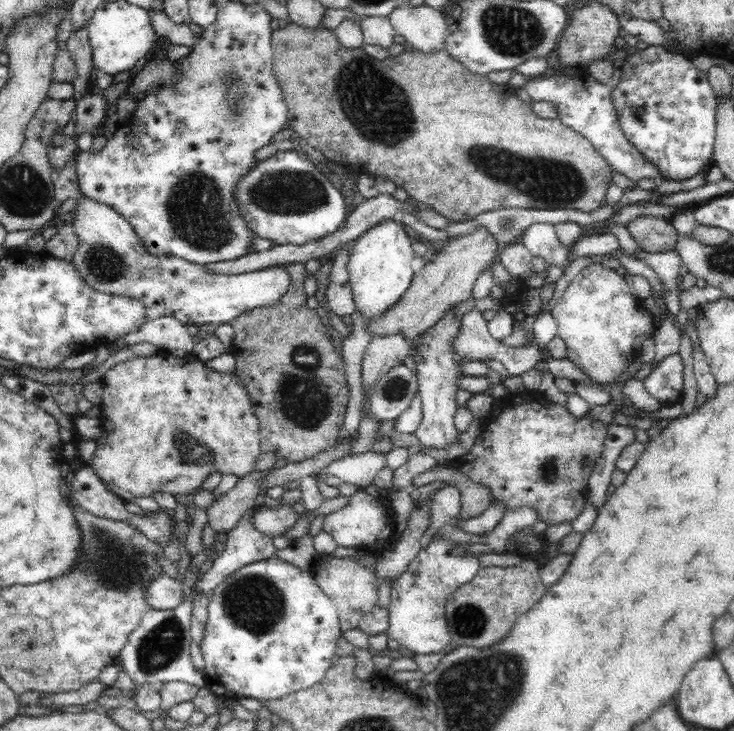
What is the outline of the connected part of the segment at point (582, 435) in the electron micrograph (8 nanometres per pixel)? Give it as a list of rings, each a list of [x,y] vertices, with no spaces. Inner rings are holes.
[[[508,392],[502,400],[496,402],[492,414],[484,420],[474,450],[468,456],[452,462],[452,468],[464,474],[468,482],[488,488],[492,494],[492,504],[502,504],[506,512],[530,508],[536,512],[540,522],[548,524],[548,528],[556,524],[572,524],[588,502],[588,482],[606,450],[608,430],[610,424],[594,420],[590,412],[574,418],[566,406],[548,404],[546,398],[538,392]]]

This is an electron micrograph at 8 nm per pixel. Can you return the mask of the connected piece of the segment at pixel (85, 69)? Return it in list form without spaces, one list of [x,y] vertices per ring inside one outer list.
[[[86,22],[84,26],[80,26],[78,30],[72,32],[70,40],[68,40],[68,52],[76,62],[76,70],[78,70],[78,78],[72,82],[76,86],[76,96],[84,96],[86,88],[88,88],[88,76],[94,70],[94,62],[92,62],[92,44],[90,44],[90,34],[88,34],[88,26],[90,22]]]

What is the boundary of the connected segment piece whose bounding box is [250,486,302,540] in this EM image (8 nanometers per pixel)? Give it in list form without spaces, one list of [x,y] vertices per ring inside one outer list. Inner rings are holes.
[[[294,486],[294,488],[286,488],[286,492],[280,498],[280,506],[276,506],[276,508],[252,508],[250,522],[252,522],[254,530],[260,532],[262,536],[270,536],[272,540],[278,538],[278,536],[284,536],[290,528],[294,528],[294,524],[298,522],[298,518],[302,518],[294,510],[294,504],[298,504],[298,500],[302,500],[302,492],[300,492],[298,486]]]

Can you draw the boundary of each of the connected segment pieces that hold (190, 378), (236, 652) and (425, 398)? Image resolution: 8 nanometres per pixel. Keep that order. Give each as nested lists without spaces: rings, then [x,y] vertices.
[[[158,350],[158,354],[144,354],[144,358],[124,358],[100,382],[104,386],[100,402],[102,436],[88,466],[126,504],[134,504],[136,498],[154,498],[158,492],[190,496],[212,474],[222,474],[222,478],[234,474],[240,482],[256,472],[256,460],[262,456],[260,420],[256,418],[248,390],[238,382],[238,370],[208,370],[206,362],[198,362],[196,356],[176,358]]]
[[[274,556],[242,566],[214,590],[208,604],[208,624],[200,646],[206,662],[206,668],[202,670],[206,688],[218,698],[256,698],[262,702],[280,700],[292,692],[308,690],[318,684],[332,666],[340,636],[344,636],[344,632],[338,606],[318,588],[312,572],[304,572]]]
[[[452,306],[440,322],[430,326],[426,332],[422,332],[414,342],[410,342],[410,356],[416,366],[416,378],[418,378],[418,388],[420,388],[420,400],[422,400],[422,424],[416,430],[416,438],[422,442],[422,448],[446,448],[446,444],[454,442],[456,436],[460,434],[454,416],[458,410],[456,404],[456,394],[460,390],[460,382],[466,378],[462,366],[468,362],[466,358],[458,356],[456,350],[456,340],[458,332],[462,328],[462,320],[458,320],[458,310]]]

